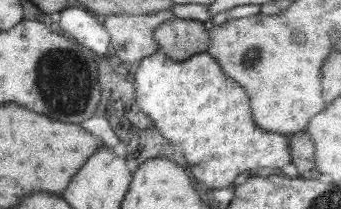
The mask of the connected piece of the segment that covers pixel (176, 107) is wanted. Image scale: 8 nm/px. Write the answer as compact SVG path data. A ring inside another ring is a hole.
M157 51L144 57L138 64L137 73L133 74L133 81L137 85L134 97L137 107L155 123L157 131L167 141L181 147L193 177L197 177L197 181L203 183L207 189L229 187L231 181L242 171L279 172L283 165L290 163L288 135L261 131L259 127L255 127L245 91L235 81L225 77L216 62L207 52L193 54L183 61L175 61Z

